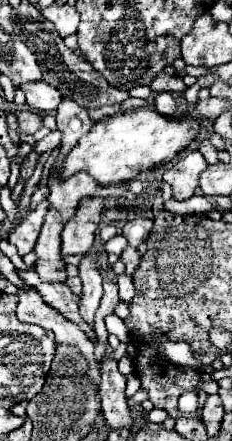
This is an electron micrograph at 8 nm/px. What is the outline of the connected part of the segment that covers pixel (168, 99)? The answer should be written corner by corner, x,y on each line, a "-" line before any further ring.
160,92
160,94
156,96
156,100
154,100
154,108
156,108
160,114
172,118
174,112
176,112
176,102
174,102
172,94
168,94
168,92

